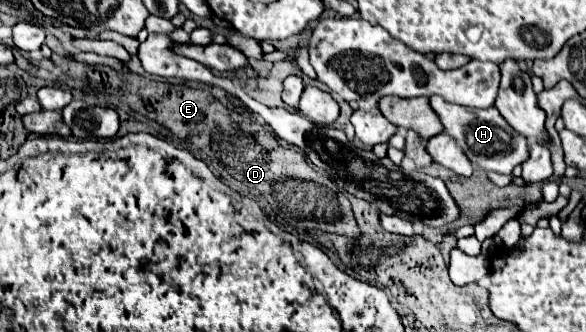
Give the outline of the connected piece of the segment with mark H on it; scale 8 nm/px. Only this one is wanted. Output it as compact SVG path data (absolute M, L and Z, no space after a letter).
M430 97L432 109L436 109L440 121L444 123L444 131L458 141L466 157L478 165L484 171L496 171L496 173L512 173L516 165L522 165L528 161L528 141L524 135L512 131L512 127L500 117L496 107L488 109L468 109L456 103L448 103L442 97Z

